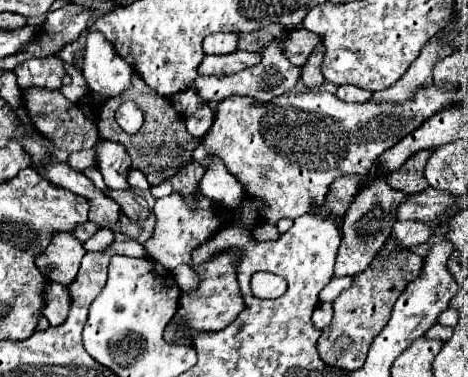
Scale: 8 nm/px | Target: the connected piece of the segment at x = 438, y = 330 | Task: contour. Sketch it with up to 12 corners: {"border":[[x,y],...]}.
{"border":[[434,325],[426,337],[450,339],[452,327]]}

